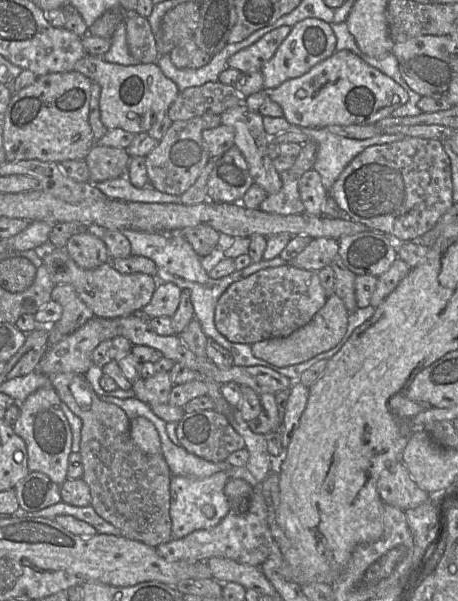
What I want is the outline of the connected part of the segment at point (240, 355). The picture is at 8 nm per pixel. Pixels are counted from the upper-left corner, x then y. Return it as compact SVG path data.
M122 229L121 232L130 241L132 255L145 256L154 261L157 266L156 278L158 282L172 282L179 286L181 290L190 290L195 318L199 321L203 332L208 338L214 339L219 345L227 349L232 354L234 365L263 366L288 377L293 382L299 381L302 373L305 370L320 360L330 359L347 341L347 339L341 339L339 343L332 349L320 353L305 362L287 367L275 366L265 360L259 359L253 355L251 345L231 342L217 330L214 323L215 308L220 296L232 283L239 281L259 270L289 264L287 261L285 261L280 256L273 259L263 258L261 261L252 262L249 266L243 269L237 269L227 276L213 279L208 275L208 264L206 263L206 259L202 259L200 256L198 256L198 254L192 248L191 244L183 236L181 231L147 232Z

